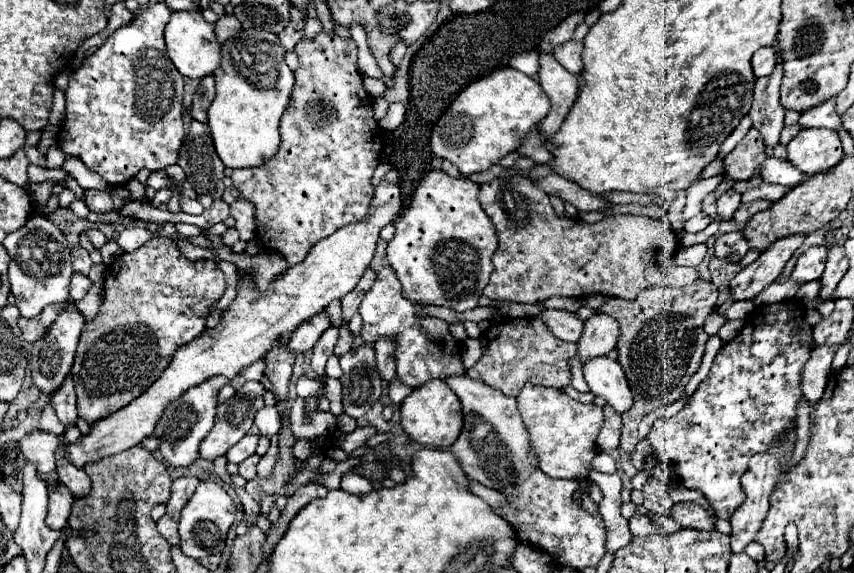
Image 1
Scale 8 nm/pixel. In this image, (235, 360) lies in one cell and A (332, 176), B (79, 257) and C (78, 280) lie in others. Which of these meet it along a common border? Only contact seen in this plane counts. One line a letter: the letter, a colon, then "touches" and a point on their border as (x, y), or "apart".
A: touches (336, 230)
B: apart
C: apart

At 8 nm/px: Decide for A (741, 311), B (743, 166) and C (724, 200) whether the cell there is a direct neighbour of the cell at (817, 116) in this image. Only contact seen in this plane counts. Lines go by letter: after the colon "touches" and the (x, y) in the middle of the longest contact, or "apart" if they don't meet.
A: apart
B: apart
C: apart

